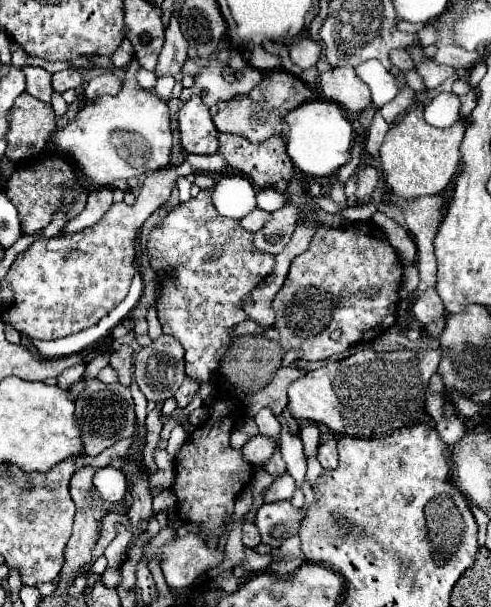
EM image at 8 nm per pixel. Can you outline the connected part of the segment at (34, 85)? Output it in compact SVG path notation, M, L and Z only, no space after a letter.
M25 65L21 67L23 75L25 75L25 91L31 93L33 97L49 103L51 101L51 75L41 69L41 67L31 67L31 65Z

